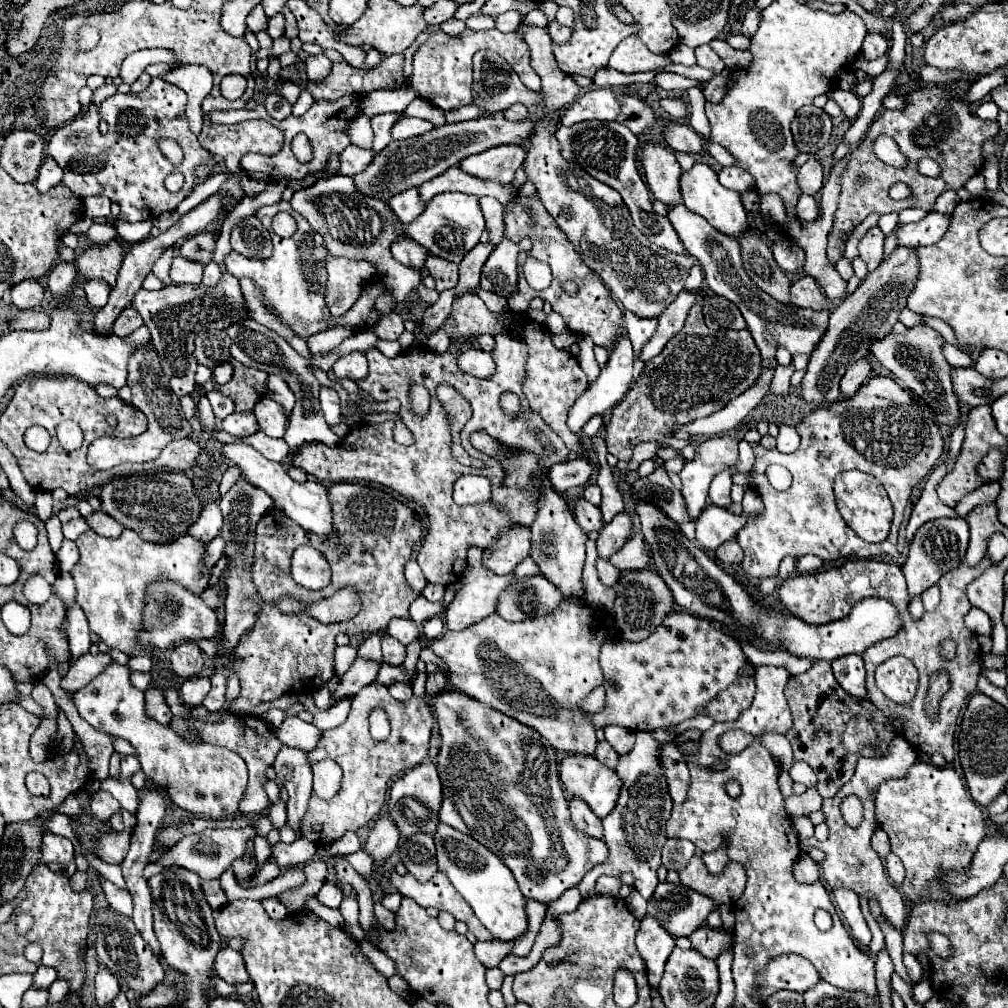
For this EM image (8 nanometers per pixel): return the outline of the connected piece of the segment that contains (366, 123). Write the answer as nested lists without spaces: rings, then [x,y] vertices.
[[[358,115],[348,127],[348,135],[352,137],[354,145],[372,147],[374,133],[372,133],[372,127],[370,127],[370,117],[368,115]]]

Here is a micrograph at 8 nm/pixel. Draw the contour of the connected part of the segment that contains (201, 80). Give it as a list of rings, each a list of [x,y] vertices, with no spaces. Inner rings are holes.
[[[184,65],[184,67],[174,67],[162,79],[186,91],[186,95],[188,95],[186,117],[188,117],[190,129],[198,135],[202,129],[200,103],[212,89],[212,73],[200,65]]]

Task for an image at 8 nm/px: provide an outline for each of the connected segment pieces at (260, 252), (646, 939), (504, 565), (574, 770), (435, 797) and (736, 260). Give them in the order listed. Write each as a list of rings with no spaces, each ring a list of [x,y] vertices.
[[[246,217],[232,227],[230,245],[236,253],[248,259],[266,259],[272,255],[270,231],[254,217]]]
[[[646,915],[636,935],[636,945],[648,967],[648,983],[652,987],[658,987],[664,963],[674,949],[674,937],[666,933],[666,929],[654,917]]]
[[[514,523],[514,525],[508,525],[504,533],[500,533],[494,545],[488,545],[488,549],[484,549],[482,565],[488,567],[492,573],[512,573],[516,565],[528,557],[528,551],[530,551],[530,529]]]
[[[566,755],[560,765],[560,779],[572,797],[582,797],[598,817],[606,817],[622,789],[614,769],[586,755]]]
[[[426,761],[412,771],[404,773],[390,789],[390,803],[388,813],[394,819],[396,827],[404,837],[414,833],[434,833],[438,825],[438,809],[442,805],[442,781],[438,777],[436,763]]]
[[[684,203],[668,205],[666,209],[668,209],[668,219],[670,219],[674,231],[678,233],[682,245],[694,259],[700,261],[708,287],[716,295],[722,295],[722,297],[730,299],[732,303],[736,303],[738,309],[742,311],[742,315],[748,323],[748,331],[752,333],[752,337],[762,353],[764,367],[774,357],[778,345],[786,347],[790,353],[810,355],[810,351],[814,351],[814,345],[818,345],[818,337],[822,337],[822,333],[826,333],[826,321],[830,317],[828,309],[814,311],[810,307],[804,309],[804,307],[782,305],[780,301],[774,301],[774,297],[770,297],[768,293],[762,293],[750,281],[746,271],[742,269],[740,243],[736,237],[726,237],[724,233],[718,233],[718,229],[714,229],[702,215],[686,209]]]

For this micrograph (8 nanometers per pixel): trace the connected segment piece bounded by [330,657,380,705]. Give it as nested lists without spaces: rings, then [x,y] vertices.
[[[356,657],[354,663],[350,665],[350,669],[344,673],[344,677],[342,677],[340,685],[336,687],[336,691],[332,691],[332,695],[330,695],[332,705],[336,701],[340,701],[340,699],[356,695],[362,687],[372,683],[376,679],[376,675],[378,675],[378,669],[380,669],[380,661]]]

